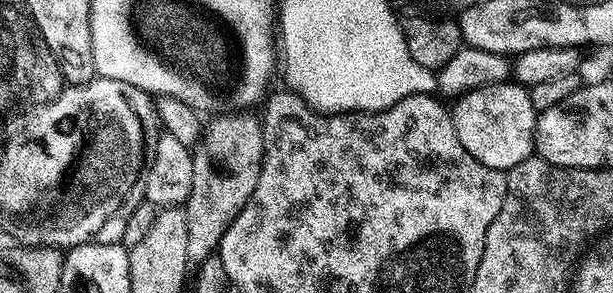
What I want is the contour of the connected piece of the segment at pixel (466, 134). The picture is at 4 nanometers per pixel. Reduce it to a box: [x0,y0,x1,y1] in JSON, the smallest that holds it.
[452,81,539,172]

